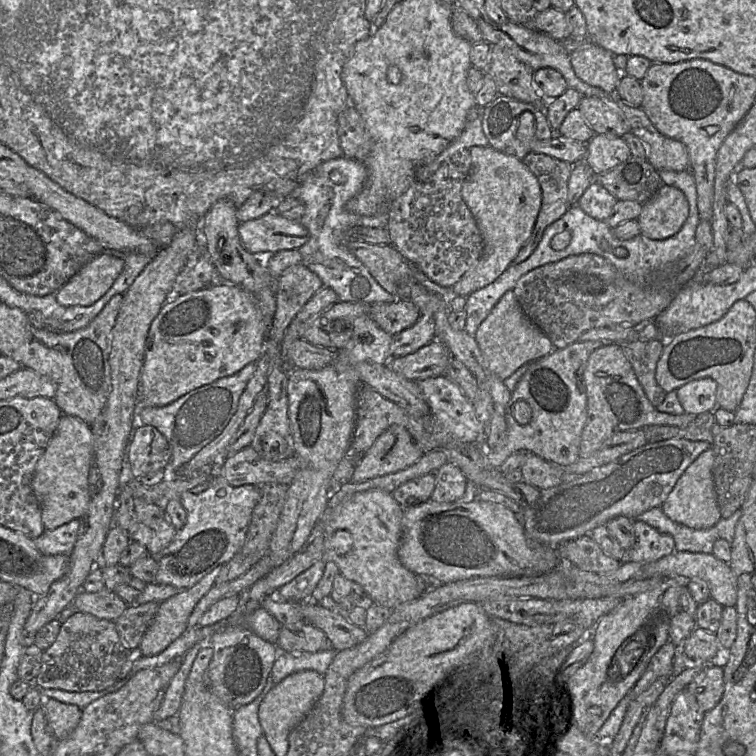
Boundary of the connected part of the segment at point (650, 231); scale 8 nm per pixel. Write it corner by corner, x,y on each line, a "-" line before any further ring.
662,185
644,204
637,220
640,232
650,239
675,235
689,215
689,203
681,190

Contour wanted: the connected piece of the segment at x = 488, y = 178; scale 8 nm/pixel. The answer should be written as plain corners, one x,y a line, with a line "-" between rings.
489,145
469,151
471,167
461,196
481,231
484,253
452,287
456,296
463,297
494,282
513,263
533,231
542,202
538,179
521,159

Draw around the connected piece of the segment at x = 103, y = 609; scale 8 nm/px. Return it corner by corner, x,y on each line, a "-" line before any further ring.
106,587
95,593
80,590
72,605
79,612
109,621
115,621
128,607
120,596

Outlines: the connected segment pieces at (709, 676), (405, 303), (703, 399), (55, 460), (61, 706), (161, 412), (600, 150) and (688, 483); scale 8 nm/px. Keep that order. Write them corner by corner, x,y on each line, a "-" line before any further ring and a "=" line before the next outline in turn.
719,663
706,664
685,688
697,699
703,712
711,710
721,700
724,692
724,670
=
409,300
376,303
369,306
369,317
386,333
396,334
413,326
420,318
418,307
=
711,378
693,380
676,390
677,398
684,412
695,416
713,411
717,407
717,383
=
62,414
54,435
36,464
31,480
45,530
54,530
73,519
82,519
87,513
93,445
90,425
74,416
=
45,699
43,708
49,729
58,741
68,738
81,720
82,709
76,705
=
251,363
232,376
199,387
176,401
163,407
140,407
137,413
138,425
156,428
169,442
171,459
165,468
168,474
174,474
190,461
205,446
218,437
235,414
240,396
253,376
256,363
=
594,134
587,143
584,162
593,175
601,175
628,159
630,153
630,148
623,137
=
709,448
702,452
683,472
672,491
661,505
664,514
672,521
693,529
707,529
721,518
714,489
712,467
714,452

